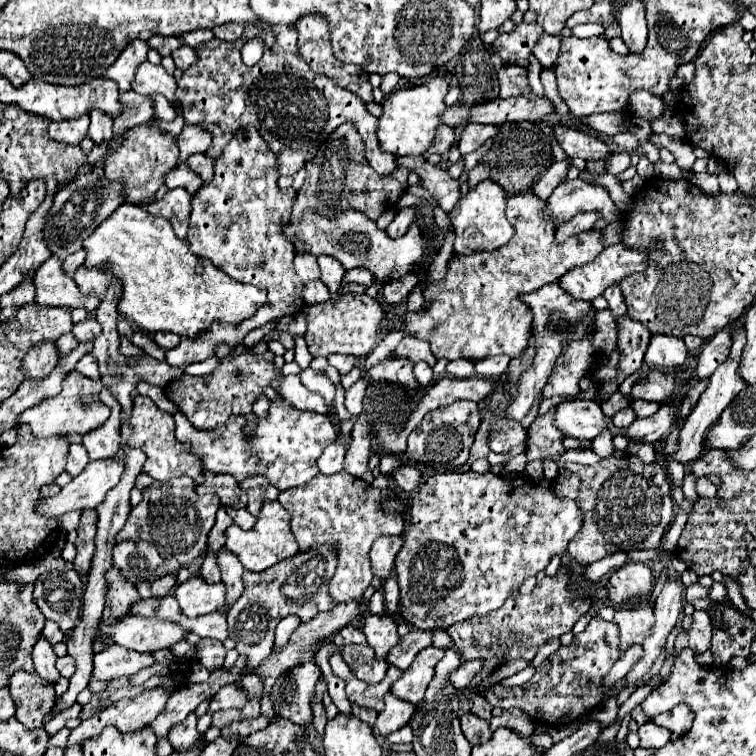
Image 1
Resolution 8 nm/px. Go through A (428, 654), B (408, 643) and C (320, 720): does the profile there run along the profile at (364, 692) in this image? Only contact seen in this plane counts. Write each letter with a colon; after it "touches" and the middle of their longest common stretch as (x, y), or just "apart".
A: touches (395, 680)
B: touches (396, 666)
C: apart

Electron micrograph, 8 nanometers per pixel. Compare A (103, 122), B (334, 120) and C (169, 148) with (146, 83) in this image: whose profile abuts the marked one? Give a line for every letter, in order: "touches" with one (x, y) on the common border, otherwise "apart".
A: apart
B: touches (175, 93)
C: apart

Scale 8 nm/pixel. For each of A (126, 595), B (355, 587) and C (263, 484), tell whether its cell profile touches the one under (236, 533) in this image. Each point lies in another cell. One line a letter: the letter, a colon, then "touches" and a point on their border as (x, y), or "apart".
A: apart
B: touches (289, 523)
C: touches (263, 503)

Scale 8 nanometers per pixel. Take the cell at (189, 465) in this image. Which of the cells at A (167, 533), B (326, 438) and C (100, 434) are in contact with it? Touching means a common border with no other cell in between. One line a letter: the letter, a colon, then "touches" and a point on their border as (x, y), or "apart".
A: touches (177, 477)
B: touches (186, 444)
C: touches (119, 436)

